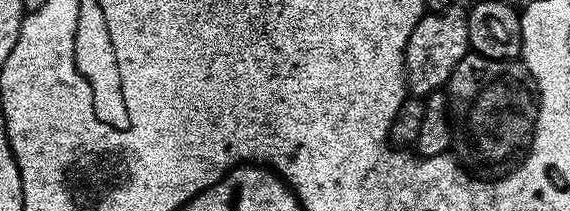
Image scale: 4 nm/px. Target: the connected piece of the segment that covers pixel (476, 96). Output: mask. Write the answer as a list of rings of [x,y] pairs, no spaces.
[[[473,51],[467,53],[452,71],[448,98],[453,152],[467,166],[474,165],[475,174],[501,178],[530,152],[538,118],[538,91],[530,68],[521,60],[501,61]]]

